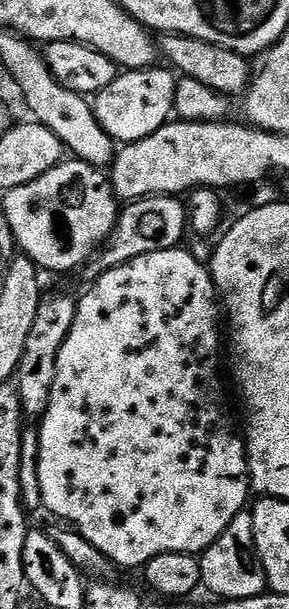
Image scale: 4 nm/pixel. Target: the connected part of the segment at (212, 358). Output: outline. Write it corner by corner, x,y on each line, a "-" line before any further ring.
182,247
161,250
153,254
145,254
141,258
133,258
129,262
125,262
116,268
110,268
92,283
96,284
93,285
83,297
81,295
78,297
77,303
79,309
75,315
73,326
69,330
69,334
57,354
57,370
53,378
53,390
51,391
51,397
47,403
47,409
43,411
41,423
38,425
39,481
41,482
41,494
43,495
42,507
44,509
48,508
53,515
60,516
60,518
63,519
60,521
66,522
70,527
74,528
75,531
80,532
88,542
93,546
97,546
97,550
101,550
101,554
105,554
113,563
119,565
120,569
123,570
127,570
127,568
136,568
136,570
142,569
157,554
169,554
170,552
202,554
206,552
208,546
223,533
225,526
229,526
229,522
233,522
235,515
248,507
249,477
247,475
247,449
242,435
237,431
237,428
231,425
231,420
227,417
227,404
223,401
223,388
219,385
219,316
221,320
221,304
217,299
215,282
211,278
210,267
208,267
204,261
202,264
193,253
183,251
184,249

